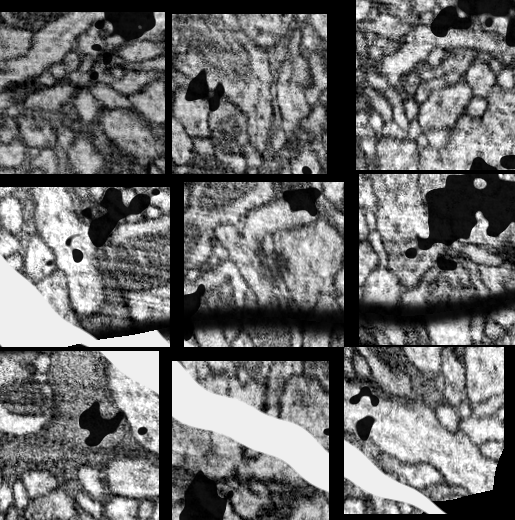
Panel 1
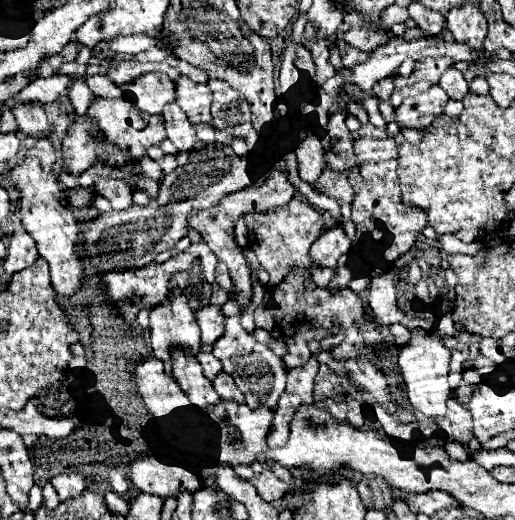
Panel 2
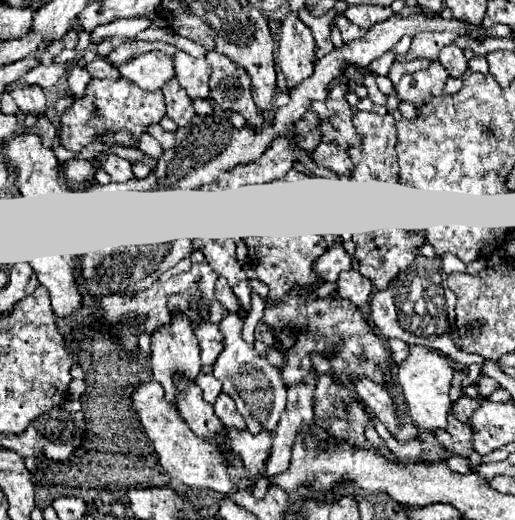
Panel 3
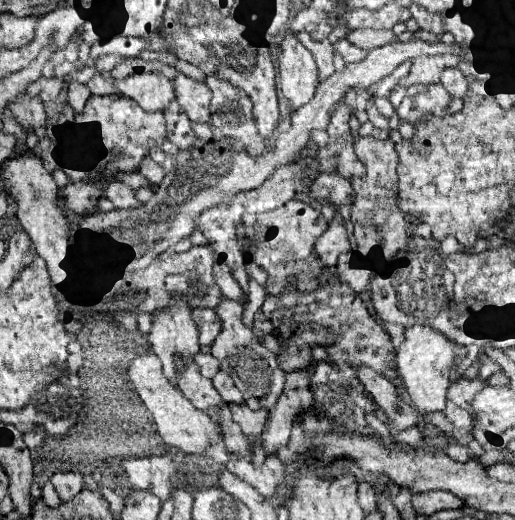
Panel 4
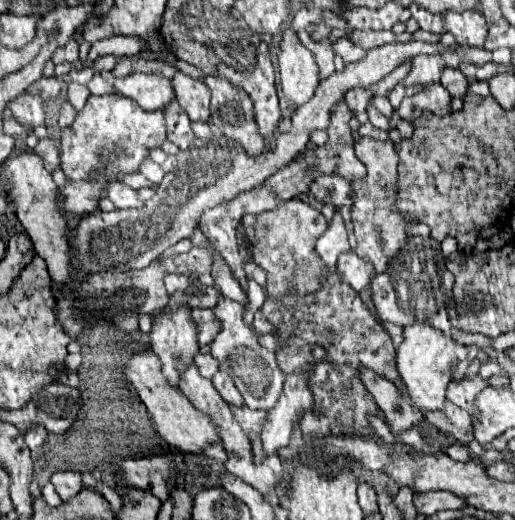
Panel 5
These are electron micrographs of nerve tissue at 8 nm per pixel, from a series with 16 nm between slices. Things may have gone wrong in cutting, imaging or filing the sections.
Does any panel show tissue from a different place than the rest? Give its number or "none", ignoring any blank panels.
none

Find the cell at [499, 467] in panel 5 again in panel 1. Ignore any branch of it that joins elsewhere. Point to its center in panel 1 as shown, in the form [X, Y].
[492, 451]

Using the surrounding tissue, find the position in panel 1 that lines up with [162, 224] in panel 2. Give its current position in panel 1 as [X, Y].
[191, 237]

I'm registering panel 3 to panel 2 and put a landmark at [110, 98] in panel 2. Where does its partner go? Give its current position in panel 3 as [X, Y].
[109, 80]

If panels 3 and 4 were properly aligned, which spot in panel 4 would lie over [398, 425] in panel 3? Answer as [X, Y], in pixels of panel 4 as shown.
[397, 410]

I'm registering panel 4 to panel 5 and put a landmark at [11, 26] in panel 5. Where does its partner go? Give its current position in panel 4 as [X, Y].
[11, 26]

